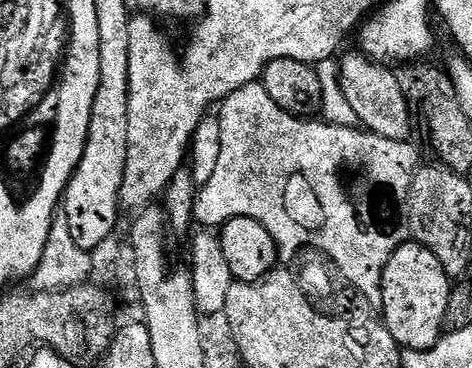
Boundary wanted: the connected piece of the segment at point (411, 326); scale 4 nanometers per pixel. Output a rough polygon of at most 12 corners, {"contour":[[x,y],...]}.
{"contour":[[406,240],[381,277],[402,351],[442,341],[451,279]]}

